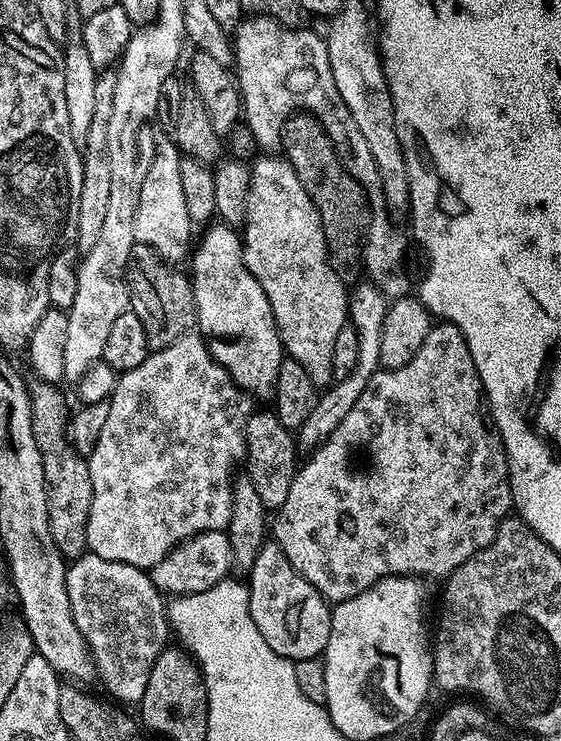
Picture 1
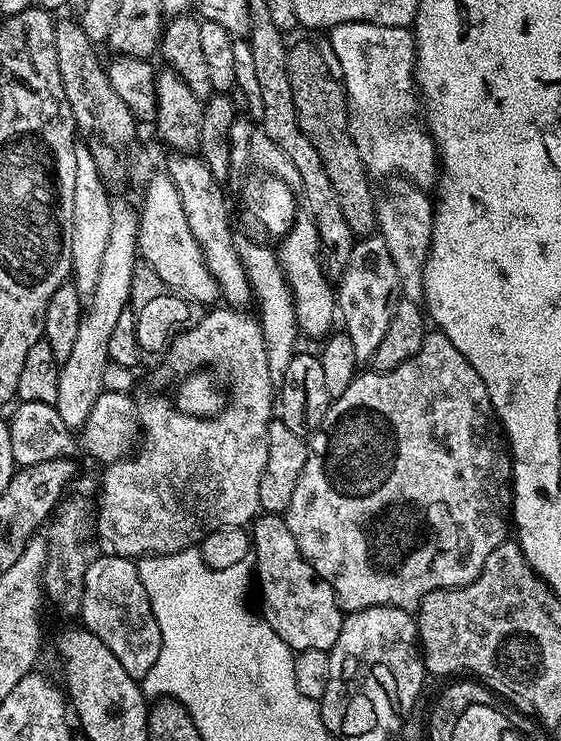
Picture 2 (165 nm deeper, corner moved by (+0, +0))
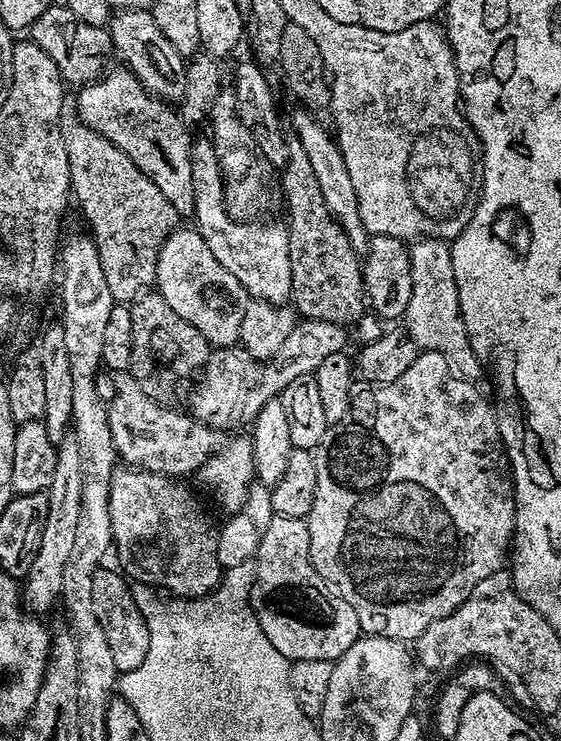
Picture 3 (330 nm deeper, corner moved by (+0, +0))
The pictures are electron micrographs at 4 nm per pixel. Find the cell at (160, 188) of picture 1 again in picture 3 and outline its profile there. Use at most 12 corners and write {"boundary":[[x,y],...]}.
{"boundary":[[195,227],[160,247],[158,295],[208,339],[239,341],[249,294]]}

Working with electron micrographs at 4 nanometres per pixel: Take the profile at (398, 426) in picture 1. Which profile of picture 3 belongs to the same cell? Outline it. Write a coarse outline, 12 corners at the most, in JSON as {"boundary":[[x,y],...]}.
{"boundary":[[437,352],[316,449],[314,570],[415,642],[514,544],[493,401]]}

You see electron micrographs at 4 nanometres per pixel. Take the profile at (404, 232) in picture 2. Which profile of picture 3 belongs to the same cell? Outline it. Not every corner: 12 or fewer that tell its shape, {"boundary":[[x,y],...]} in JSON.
{"boundary":[[416,238],[403,331],[459,376],[482,365],[466,334],[449,241]]}

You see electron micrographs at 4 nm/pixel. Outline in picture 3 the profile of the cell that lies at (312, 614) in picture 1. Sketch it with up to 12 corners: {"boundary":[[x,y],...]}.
{"boundary":[[272,517],[252,610],[289,662],[335,662],[360,639],[314,570],[304,520]]}

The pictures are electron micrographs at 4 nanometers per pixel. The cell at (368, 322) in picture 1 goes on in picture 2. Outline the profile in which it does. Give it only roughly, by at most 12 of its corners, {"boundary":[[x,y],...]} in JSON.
{"boundary":[[386,242],[353,243],[334,292],[354,358],[368,362],[400,292]]}

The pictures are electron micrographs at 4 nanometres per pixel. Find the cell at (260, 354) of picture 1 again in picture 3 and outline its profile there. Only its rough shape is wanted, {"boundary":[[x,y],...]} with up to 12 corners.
{"boundary":[[123,66],[79,89],[80,117],[196,211],[192,140]]}

